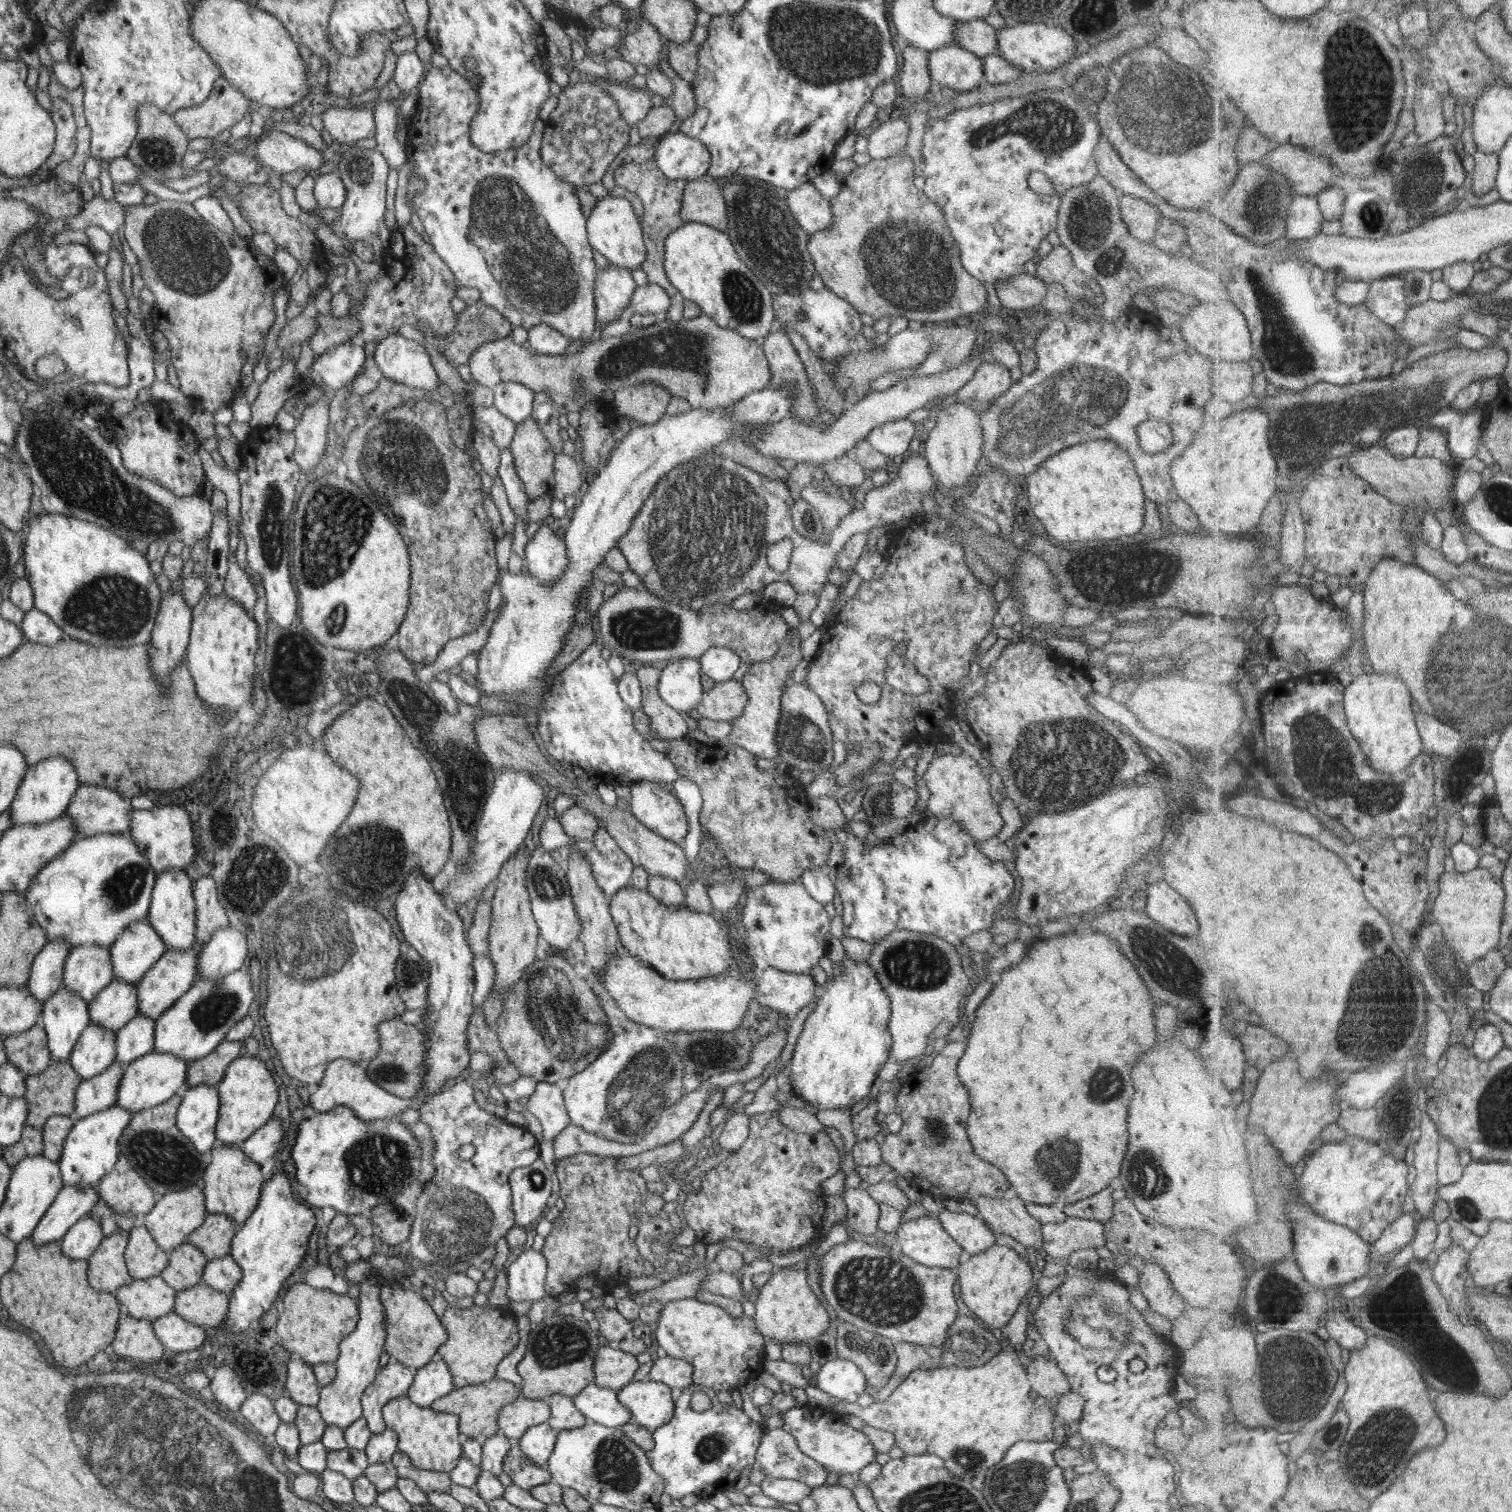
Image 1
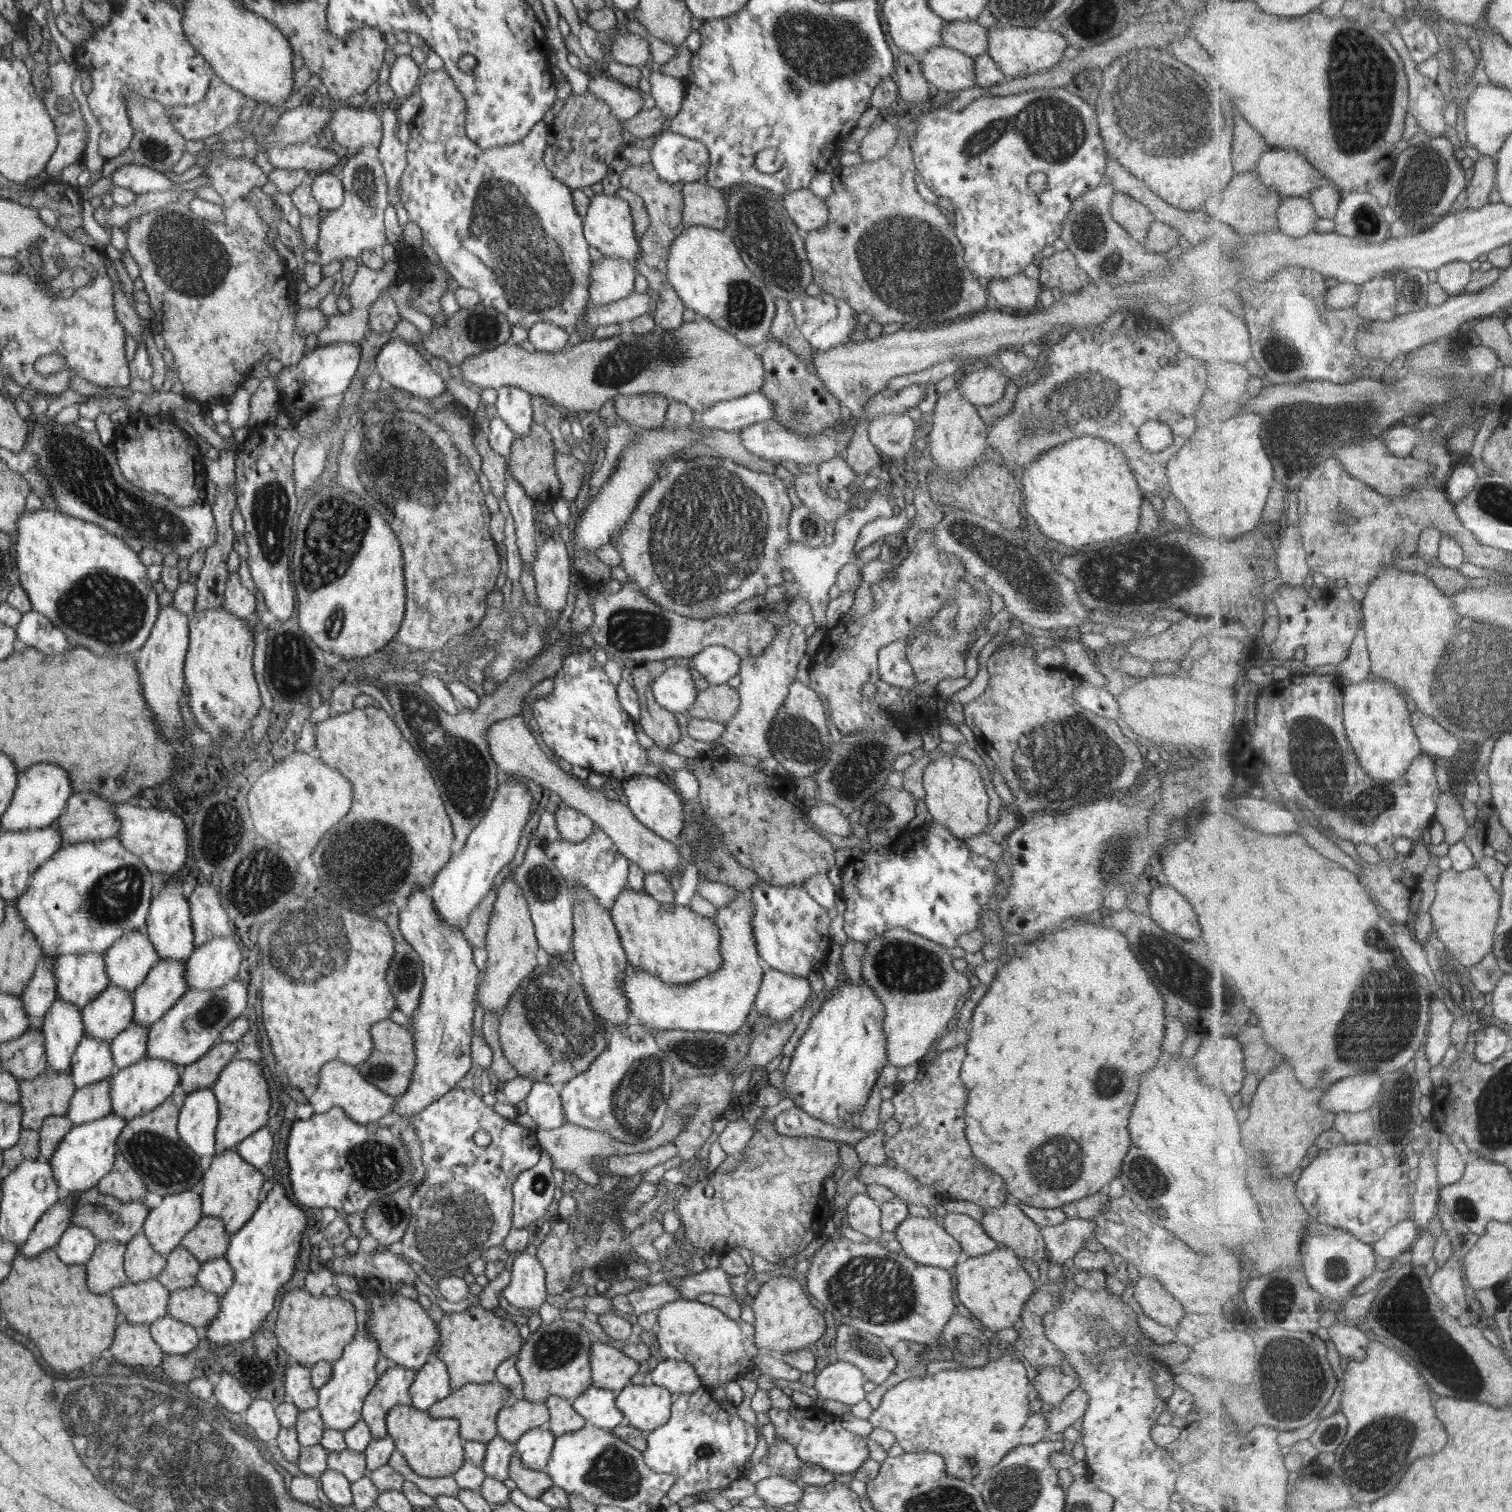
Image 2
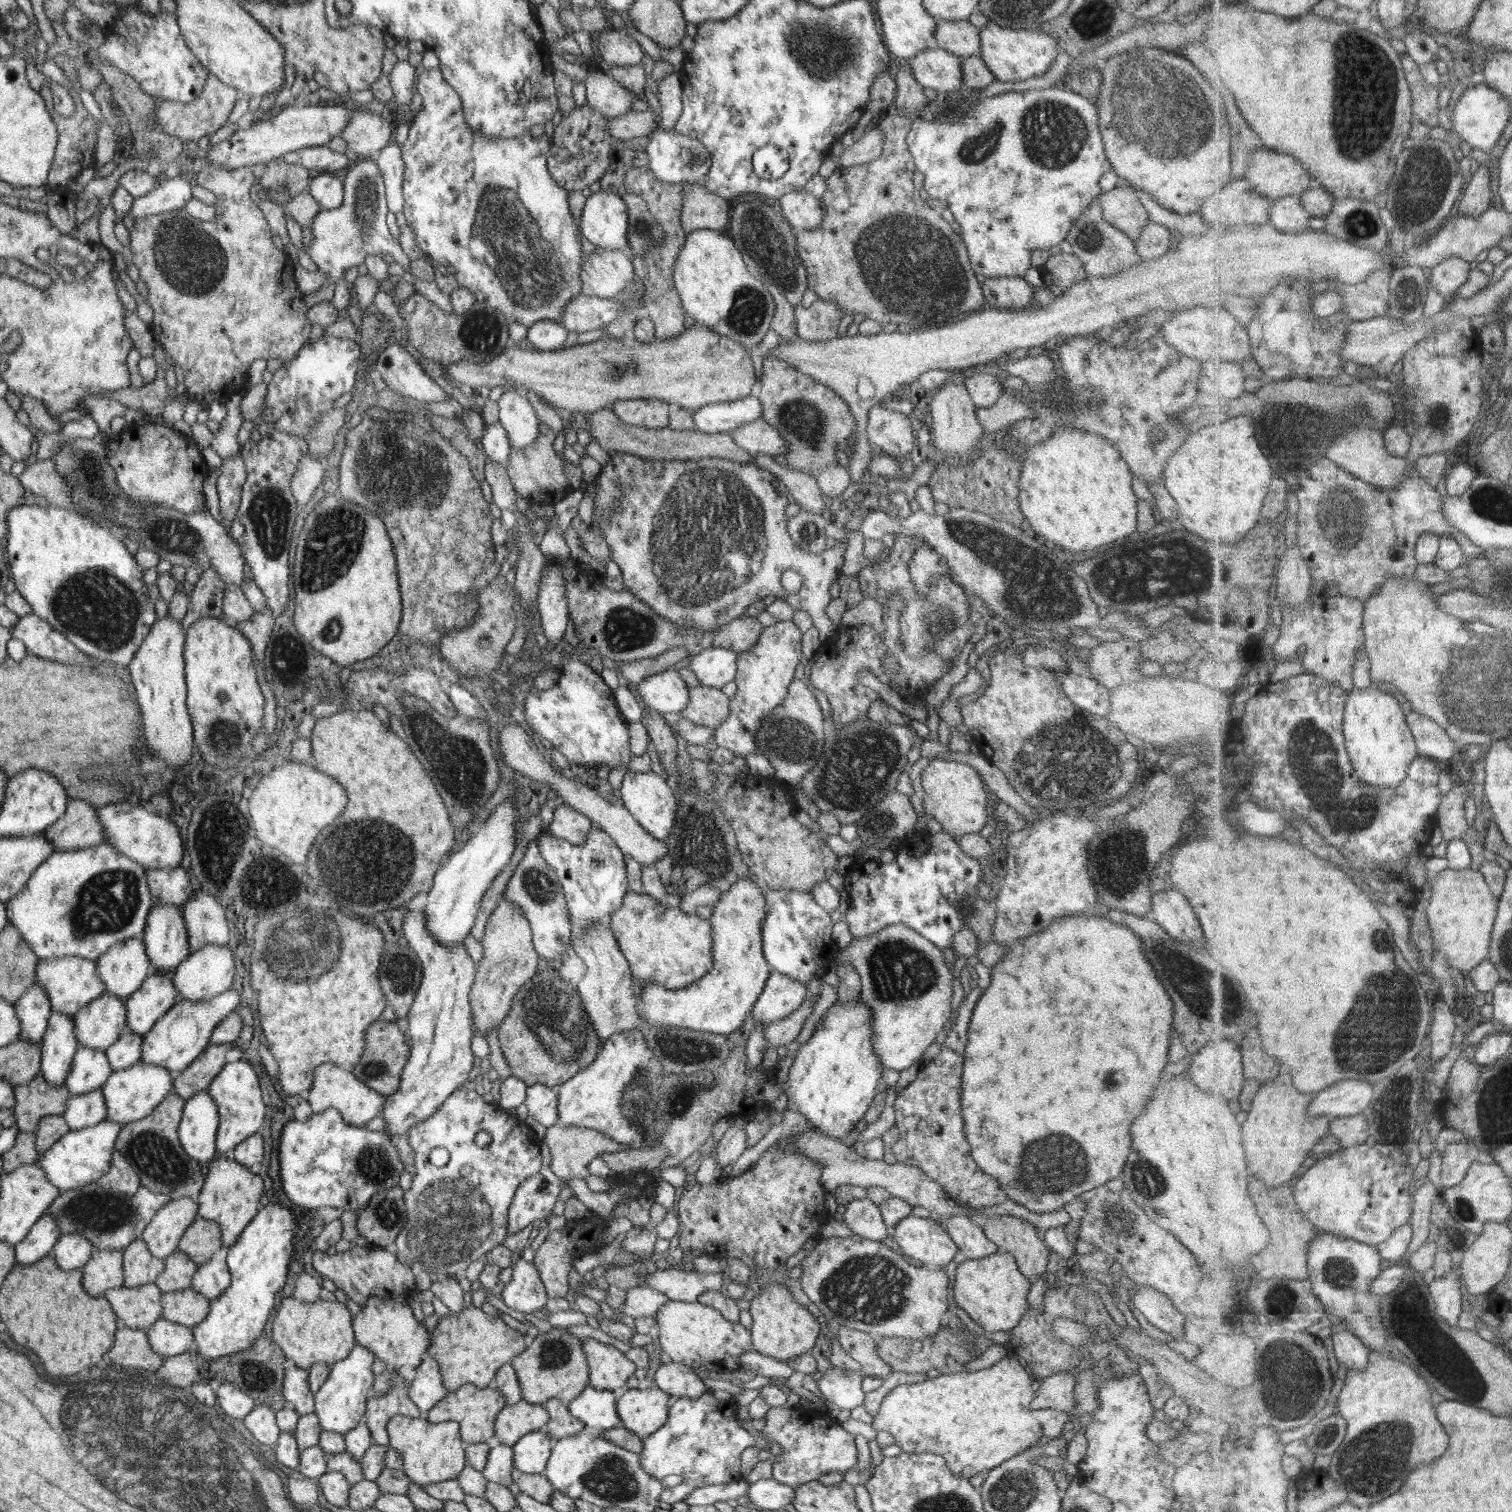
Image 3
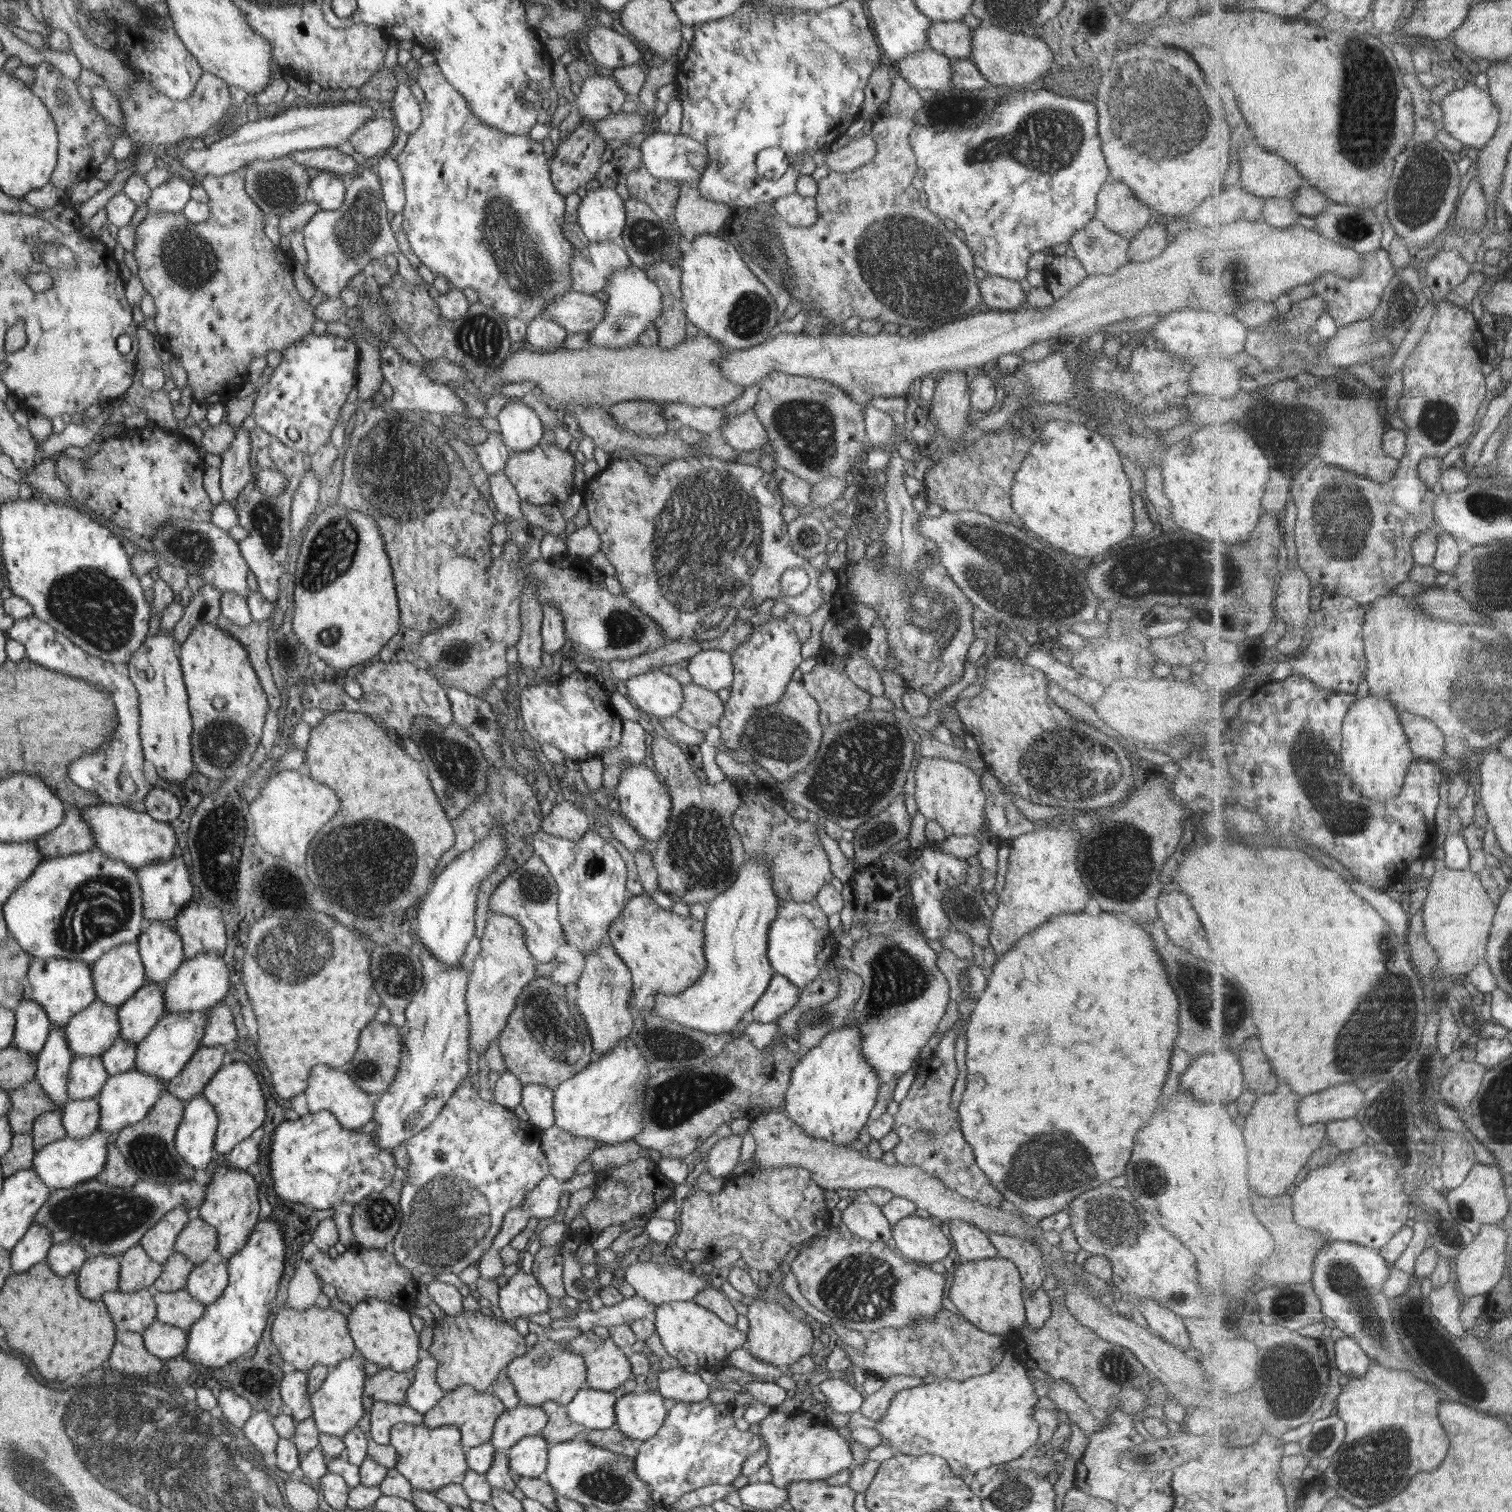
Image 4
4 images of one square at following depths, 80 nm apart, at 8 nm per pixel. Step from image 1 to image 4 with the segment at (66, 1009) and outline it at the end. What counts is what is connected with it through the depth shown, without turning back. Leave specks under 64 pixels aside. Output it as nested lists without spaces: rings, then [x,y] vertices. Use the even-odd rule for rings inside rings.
[[[65,1026],[51,1028],[46,1046],[37,1054],[37,1072],[34,1079],[53,1098],[57,1110],[63,1112],[70,1102],[68,1085],[74,1052],[68,1048]]]

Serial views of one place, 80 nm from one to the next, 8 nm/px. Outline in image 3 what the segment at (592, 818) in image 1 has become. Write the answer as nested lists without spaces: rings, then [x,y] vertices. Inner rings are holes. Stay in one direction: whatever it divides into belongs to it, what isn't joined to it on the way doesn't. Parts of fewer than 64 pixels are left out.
[[[561,801],[553,804],[553,810],[554,818],[546,832],[569,843],[582,844],[592,829],[592,821]]]

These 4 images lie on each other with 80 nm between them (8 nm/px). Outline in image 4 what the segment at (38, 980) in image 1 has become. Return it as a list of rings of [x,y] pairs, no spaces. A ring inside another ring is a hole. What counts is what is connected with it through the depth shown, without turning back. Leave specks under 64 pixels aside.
[[[21,1001],[14,1012],[17,1025],[13,1045],[37,1058],[37,1054],[48,1042],[51,1030],[50,1019],[36,1001]]]

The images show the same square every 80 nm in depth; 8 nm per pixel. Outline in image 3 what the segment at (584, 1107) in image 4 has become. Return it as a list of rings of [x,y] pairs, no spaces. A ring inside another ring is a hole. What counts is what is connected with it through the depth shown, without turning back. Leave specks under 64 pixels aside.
[[[630,1030],[614,1034],[600,1047],[600,1052],[598,1052],[594,1062],[556,1088],[559,1124],[563,1127],[592,1129],[626,1146],[643,1142],[655,1131],[654,1104],[660,1096],[658,1088],[662,1083],[662,1078],[662,1064],[654,1056],[654,1052],[648,1048],[642,1032]]]

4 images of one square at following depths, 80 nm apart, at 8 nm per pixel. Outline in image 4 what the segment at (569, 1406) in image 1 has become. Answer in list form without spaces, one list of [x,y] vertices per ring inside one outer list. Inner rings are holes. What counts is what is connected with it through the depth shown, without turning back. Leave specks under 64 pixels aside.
[[[546,1401],[541,1407],[547,1414],[546,1426],[541,1430],[541,1435],[552,1445],[567,1440],[572,1440],[579,1427],[568,1416],[567,1408],[556,1401]]]

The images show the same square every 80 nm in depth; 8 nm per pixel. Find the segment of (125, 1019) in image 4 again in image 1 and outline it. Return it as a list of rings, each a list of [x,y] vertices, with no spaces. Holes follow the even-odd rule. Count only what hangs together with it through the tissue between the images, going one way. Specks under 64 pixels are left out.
[[[198,940],[194,946],[185,951],[167,950],[160,960],[150,970],[147,970],[140,982],[138,982],[138,1001],[140,1002],[140,1016],[146,1016],[150,1019],[158,1019],[166,1011],[181,999],[185,992],[196,984],[199,976],[198,959],[201,954],[201,947]]]

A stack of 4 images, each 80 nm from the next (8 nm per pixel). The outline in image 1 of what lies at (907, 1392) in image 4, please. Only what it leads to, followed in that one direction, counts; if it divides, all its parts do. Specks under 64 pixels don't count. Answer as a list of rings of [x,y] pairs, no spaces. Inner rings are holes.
[[[1006,1350],[1000,1351],[980,1366],[949,1365],[935,1369],[913,1370],[886,1400],[874,1401],[868,1407],[861,1407],[856,1403],[836,1404],[828,1410],[834,1410],[840,1417],[854,1414],[874,1428],[892,1432],[895,1436],[895,1444],[906,1455],[934,1454],[944,1461],[945,1467],[950,1472],[958,1472],[953,1474],[954,1476],[968,1480],[974,1477],[974,1474],[966,1476],[968,1468],[984,1466],[984,1470],[988,1470],[998,1464],[1004,1458],[1006,1451],[1018,1441],[1050,1441],[1054,1436],[1057,1418],[1054,1413],[1055,1408],[1050,1407],[1049,1402],[1050,1400],[1033,1392],[1021,1354],[1014,1350]]]

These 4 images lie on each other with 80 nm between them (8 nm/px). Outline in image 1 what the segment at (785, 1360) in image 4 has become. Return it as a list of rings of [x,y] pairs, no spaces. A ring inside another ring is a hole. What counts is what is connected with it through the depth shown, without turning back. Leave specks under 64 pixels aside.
[[[803,1265],[775,1269],[753,1303],[756,1309],[753,1319],[766,1341],[775,1338],[781,1344],[808,1342],[826,1332],[830,1326],[830,1316],[818,1296],[810,1290]]]

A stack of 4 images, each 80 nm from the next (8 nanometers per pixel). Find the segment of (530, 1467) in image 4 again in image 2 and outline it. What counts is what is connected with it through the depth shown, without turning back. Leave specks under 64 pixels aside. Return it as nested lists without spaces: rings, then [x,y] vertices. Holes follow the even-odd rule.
[[[545,1425],[526,1431],[514,1445],[526,1468],[545,1471],[555,1442],[553,1432]]]

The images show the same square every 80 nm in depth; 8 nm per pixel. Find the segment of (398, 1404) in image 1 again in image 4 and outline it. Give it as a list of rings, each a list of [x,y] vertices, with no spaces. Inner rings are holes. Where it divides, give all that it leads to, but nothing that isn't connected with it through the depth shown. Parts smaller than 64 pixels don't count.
[[[397,1422],[390,1431],[390,1444],[398,1453],[395,1468],[416,1490],[435,1493],[448,1484],[462,1484],[469,1469],[465,1459],[466,1449],[461,1443],[461,1432],[455,1424],[428,1428],[423,1422],[410,1424]]]

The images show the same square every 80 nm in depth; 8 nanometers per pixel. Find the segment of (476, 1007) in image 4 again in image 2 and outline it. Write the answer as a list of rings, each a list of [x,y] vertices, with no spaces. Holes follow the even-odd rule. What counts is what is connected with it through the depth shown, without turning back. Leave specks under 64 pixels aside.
[[[514,871],[504,877],[502,884],[497,888],[496,900],[486,933],[484,948],[487,950],[487,970],[480,977],[477,992],[474,994],[476,1004],[482,1006],[484,1012],[496,1011],[500,1014],[522,980],[537,965],[536,952],[538,952],[539,944],[535,937],[535,926],[528,901],[513,875]]]

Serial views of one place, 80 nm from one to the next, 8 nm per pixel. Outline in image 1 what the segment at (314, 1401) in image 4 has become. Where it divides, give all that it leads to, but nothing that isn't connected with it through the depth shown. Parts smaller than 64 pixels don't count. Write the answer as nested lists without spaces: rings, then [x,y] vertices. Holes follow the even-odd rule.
[[[375,1278],[361,1282],[360,1294],[360,1320],[357,1328],[346,1336],[340,1344],[340,1355],[335,1360],[337,1368],[336,1378],[322,1387],[321,1399],[316,1407],[320,1411],[323,1421],[328,1425],[334,1425],[344,1430],[352,1422],[364,1415],[364,1408],[361,1404],[364,1392],[373,1384],[380,1369],[380,1357],[384,1352],[387,1332],[385,1329],[385,1308],[380,1300],[381,1286]]]

